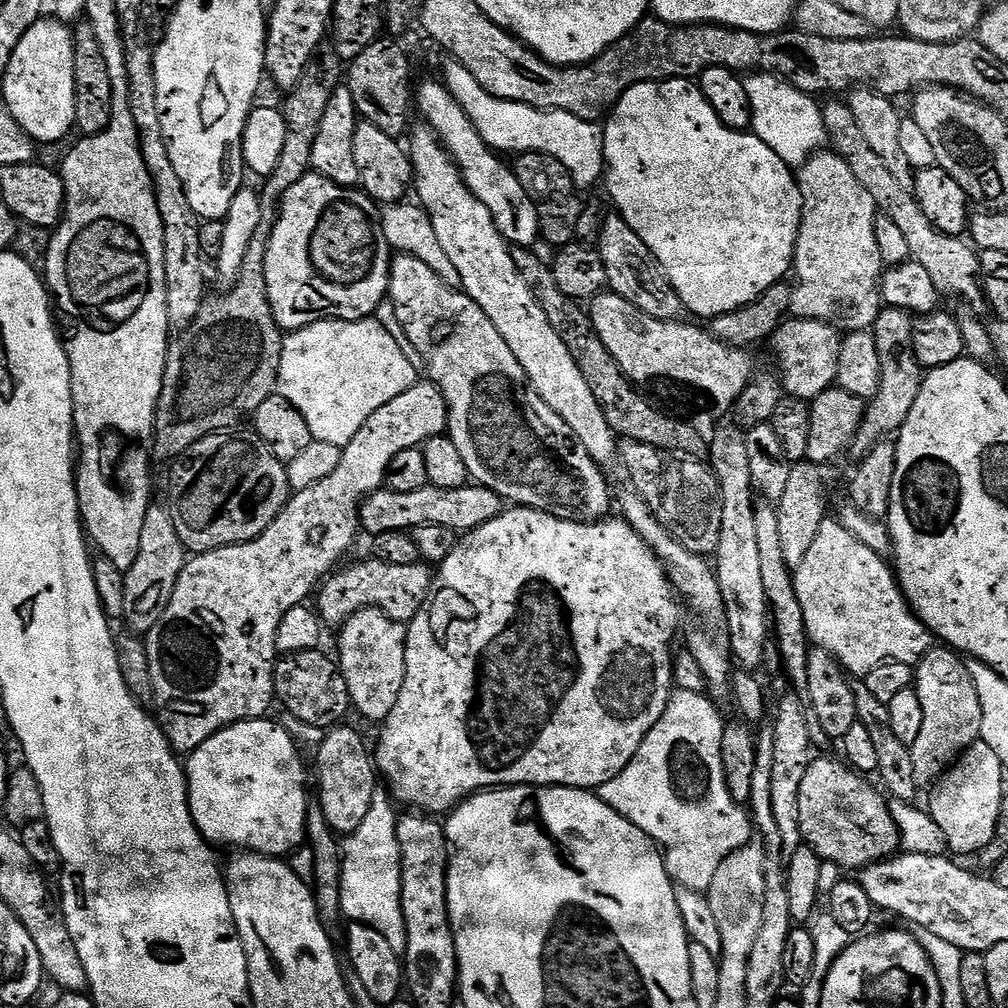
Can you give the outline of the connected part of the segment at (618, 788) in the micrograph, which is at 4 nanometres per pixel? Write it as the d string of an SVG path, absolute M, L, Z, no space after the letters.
M673 691L662 718L654 722L626 770L598 789L600 800L606 802L606 806L634 822L638 830L656 841L662 849L668 875L679 887L703 893L707 893L710 882L714 882L714 874L718 874L718 866L722 866L724 859L731 852L745 848L754 836L749 813L734 802L726 786L726 774L722 770L722 734L726 720L716 713L715 707L717 705L704 692Z

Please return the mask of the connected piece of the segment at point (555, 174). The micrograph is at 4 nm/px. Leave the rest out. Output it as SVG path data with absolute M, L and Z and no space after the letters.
M521 152L515 160L514 171L518 182L522 182L522 190L526 190L526 194L530 194L530 198L536 203L543 243L553 244L553 249L556 250L573 243L578 230L582 192L572 181L572 175L566 170L566 166L562 166L558 158L550 158L541 152Z

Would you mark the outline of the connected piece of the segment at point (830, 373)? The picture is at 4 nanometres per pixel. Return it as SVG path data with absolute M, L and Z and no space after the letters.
M785 319L784 323L772 335L770 347L776 351L780 359L778 371L784 391L799 400L814 401L837 383L840 375L840 343L841 329L821 320Z

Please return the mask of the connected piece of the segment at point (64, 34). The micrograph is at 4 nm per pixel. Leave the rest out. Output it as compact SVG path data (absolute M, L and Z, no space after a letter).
M41 18L22 34L22 42L12 52L6 74L2 78L4 84L4 103L14 114L18 126L30 134L33 141L41 145L52 144L55 140L63 141L73 130L76 119L74 118L74 102L76 101L76 83L74 82L74 50L76 42L71 27L67 28L65 21L60 18Z

